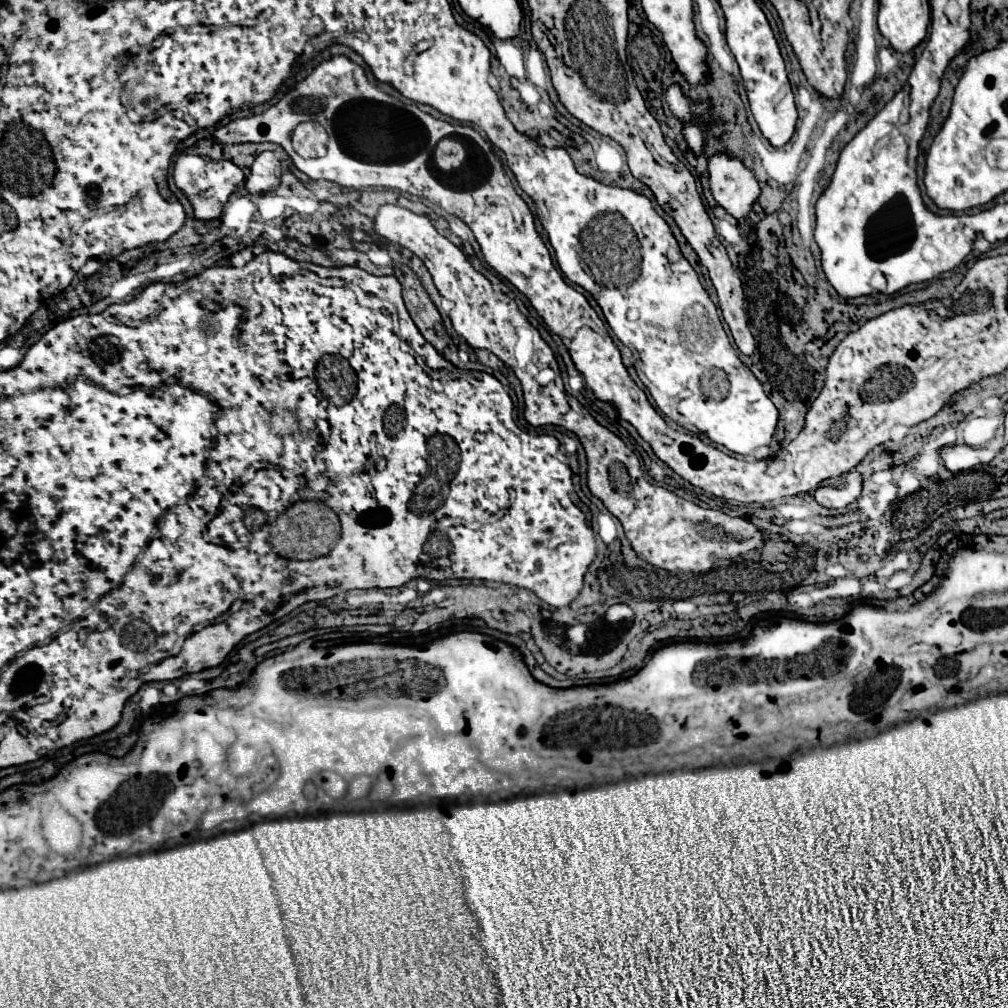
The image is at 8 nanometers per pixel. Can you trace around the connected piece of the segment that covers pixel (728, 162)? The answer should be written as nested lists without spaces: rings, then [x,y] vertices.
[[[727,153],[709,159],[709,183],[719,205],[735,219],[745,217],[761,193],[755,175]]]

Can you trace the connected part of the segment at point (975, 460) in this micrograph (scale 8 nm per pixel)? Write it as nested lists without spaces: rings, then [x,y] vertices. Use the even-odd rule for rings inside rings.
[[[951,445],[943,447],[941,457],[945,467],[953,473],[973,469],[979,463],[989,463],[989,449],[973,449],[969,445]]]

